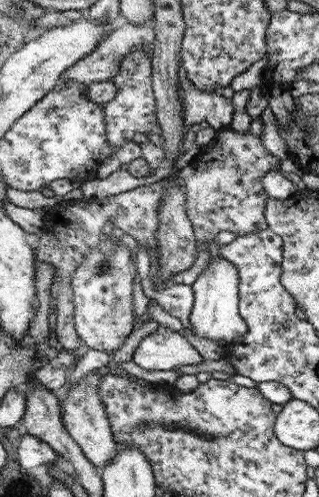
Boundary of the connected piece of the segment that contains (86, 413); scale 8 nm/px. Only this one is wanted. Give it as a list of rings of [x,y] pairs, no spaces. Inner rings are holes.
[[[91,371],[74,387],[57,392],[65,428],[70,437],[80,446],[83,455],[88,457],[90,463],[96,468],[104,468],[118,452],[117,443],[113,439],[112,425],[102,405],[101,393],[98,392],[98,383],[102,377],[104,376],[98,372]]]

